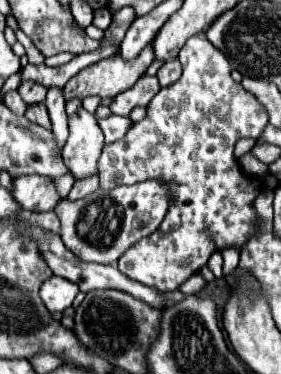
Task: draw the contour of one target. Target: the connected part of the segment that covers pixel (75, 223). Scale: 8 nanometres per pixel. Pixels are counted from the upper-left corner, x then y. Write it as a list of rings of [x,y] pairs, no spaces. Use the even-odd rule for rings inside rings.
[[[144,180],[132,186],[118,186],[114,190],[98,190],[88,198],[70,202],[62,200],[54,212],[62,222],[60,238],[84,262],[116,262],[132,244],[150,236],[170,210],[170,188],[160,180]],[[106,236],[106,246],[104,246]]]

